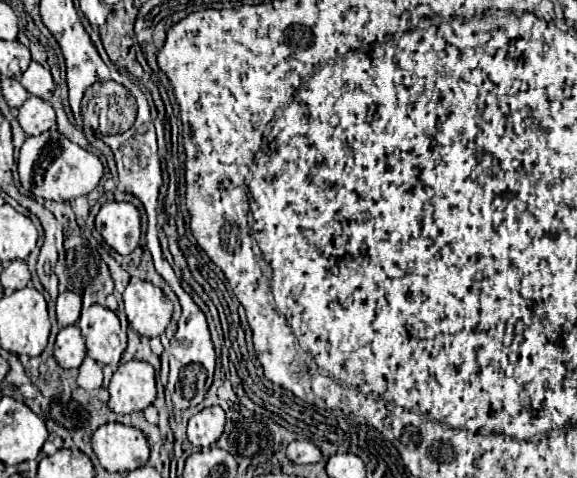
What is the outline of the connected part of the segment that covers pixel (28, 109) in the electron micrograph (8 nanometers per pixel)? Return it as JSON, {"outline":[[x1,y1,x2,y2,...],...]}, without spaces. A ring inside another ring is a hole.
{"outline":[[30,96,20,108,18,122,26,136,40,136,56,124,56,114,48,102,44,102,38,96]]}

